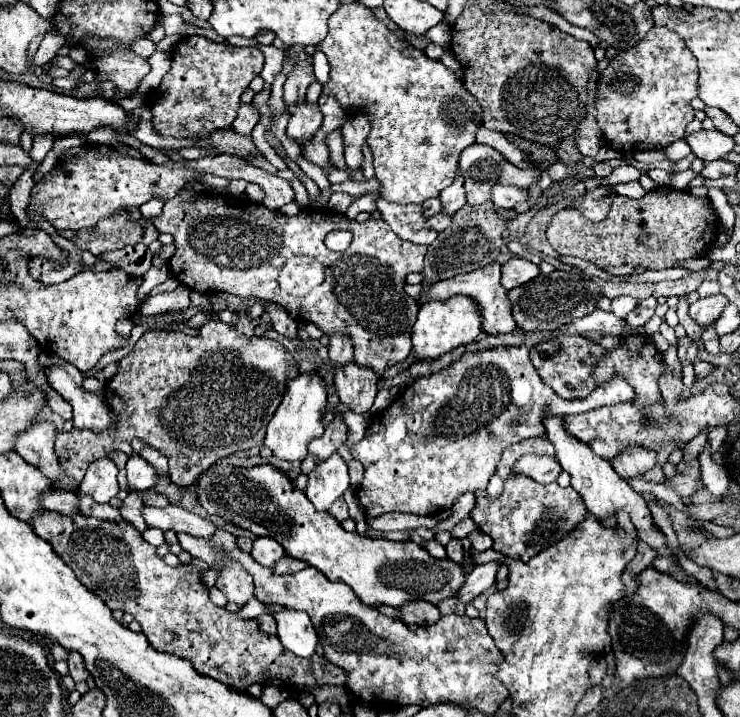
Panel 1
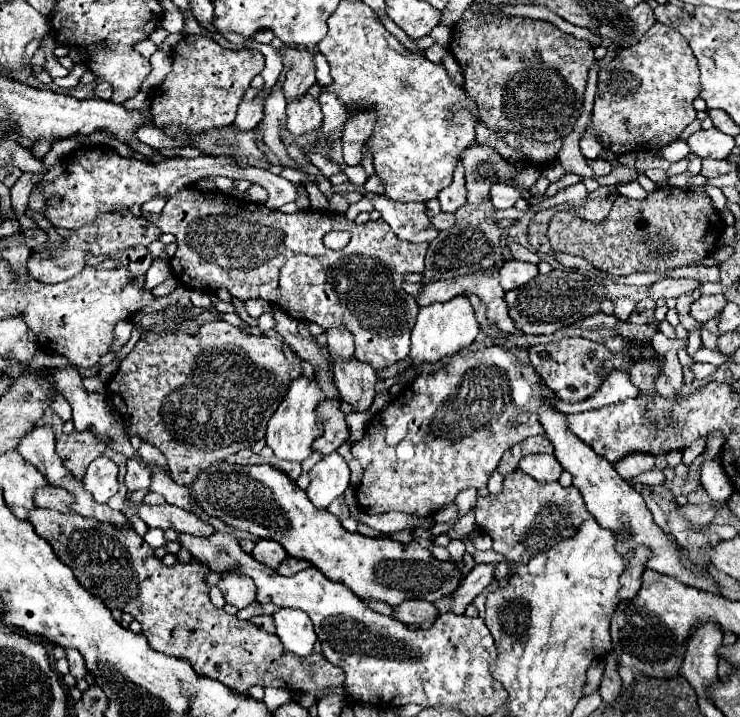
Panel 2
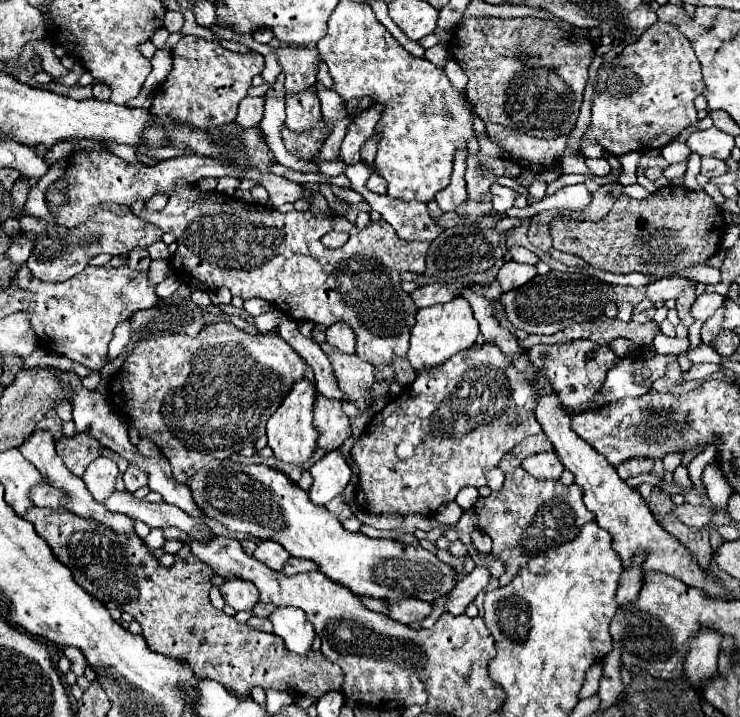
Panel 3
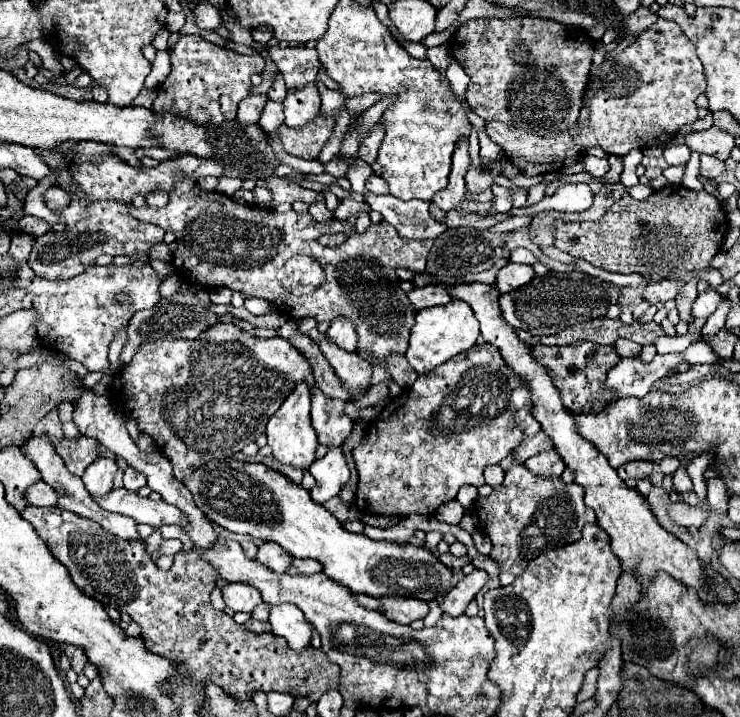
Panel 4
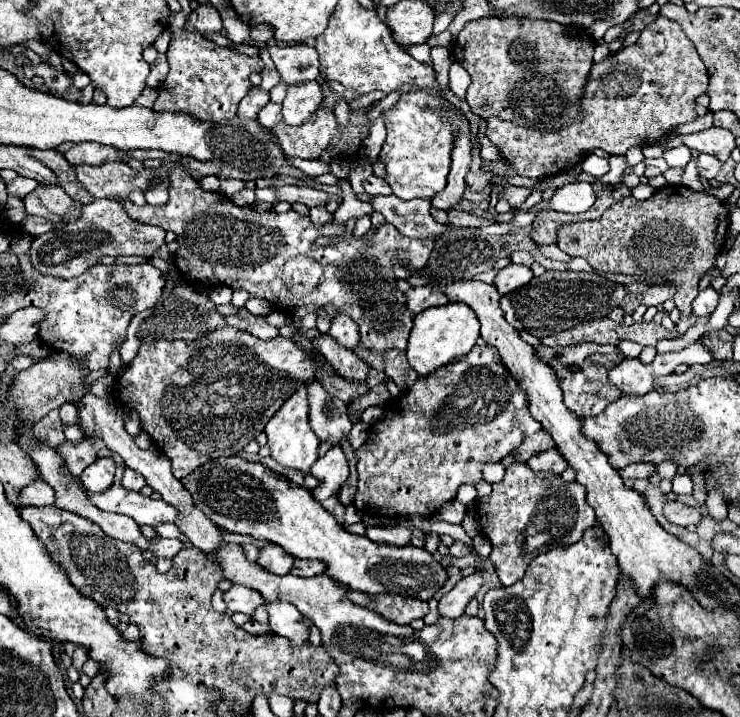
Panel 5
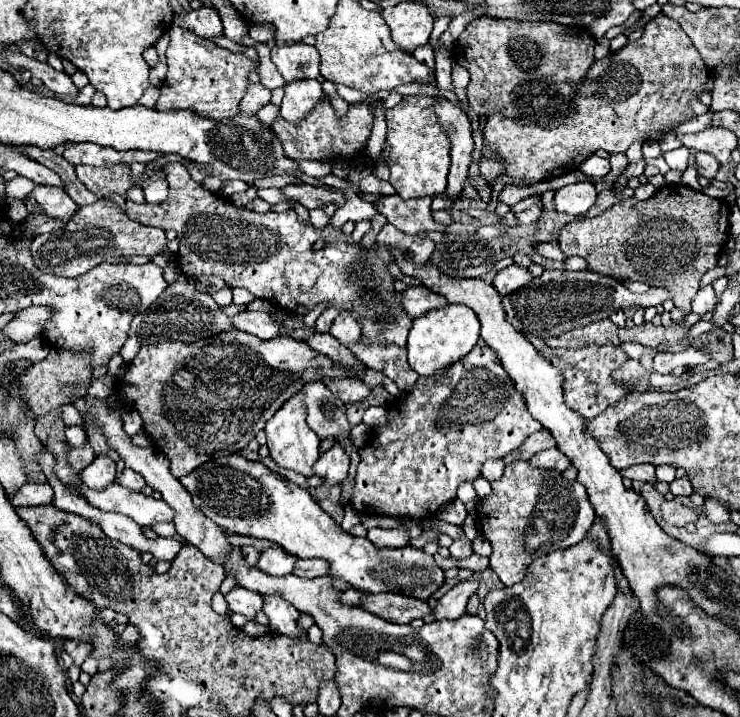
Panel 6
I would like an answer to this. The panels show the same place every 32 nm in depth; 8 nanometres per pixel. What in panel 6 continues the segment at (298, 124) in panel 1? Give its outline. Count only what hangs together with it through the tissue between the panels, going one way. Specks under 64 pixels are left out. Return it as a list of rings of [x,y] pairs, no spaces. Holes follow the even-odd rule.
[[[316,78],[310,80],[294,80],[286,84],[286,94],[280,106],[280,114],[288,122],[298,122],[302,120],[314,106],[316,102],[324,96],[322,86]]]

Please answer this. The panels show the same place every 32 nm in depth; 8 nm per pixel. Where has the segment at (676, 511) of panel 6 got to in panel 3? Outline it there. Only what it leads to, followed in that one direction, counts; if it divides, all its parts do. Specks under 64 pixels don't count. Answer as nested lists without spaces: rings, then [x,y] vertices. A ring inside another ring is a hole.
[[[676,504],[672,508],[672,514],[686,526],[702,528],[712,516],[712,510],[708,506],[692,506],[692,504]]]

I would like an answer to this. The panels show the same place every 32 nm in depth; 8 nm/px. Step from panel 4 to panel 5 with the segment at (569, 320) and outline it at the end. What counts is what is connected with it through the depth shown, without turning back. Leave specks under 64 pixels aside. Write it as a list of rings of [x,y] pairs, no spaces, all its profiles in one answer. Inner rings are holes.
[[[546,270],[542,276],[532,278],[528,286],[518,288],[516,292],[510,292],[500,300],[504,318],[518,330],[526,330],[538,338],[546,336],[556,336],[564,330],[574,328],[576,324],[588,322],[588,320],[598,320],[606,318],[608,312],[614,306],[624,306],[628,300],[640,302],[644,306],[658,306],[666,300],[670,300],[674,294],[672,286],[650,286],[642,294],[630,294],[622,284],[616,284],[604,276],[590,274],[590,272],[556,272],[556,270]]]

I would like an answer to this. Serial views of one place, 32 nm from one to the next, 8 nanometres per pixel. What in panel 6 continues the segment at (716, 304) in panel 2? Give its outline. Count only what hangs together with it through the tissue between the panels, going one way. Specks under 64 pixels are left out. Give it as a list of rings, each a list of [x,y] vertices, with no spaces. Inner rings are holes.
[[[704,286],[698,290],[698,294],[692,300],[692,312],[704,316],[706,312],[712,312],[716,308],[716,296],[712,286]]]

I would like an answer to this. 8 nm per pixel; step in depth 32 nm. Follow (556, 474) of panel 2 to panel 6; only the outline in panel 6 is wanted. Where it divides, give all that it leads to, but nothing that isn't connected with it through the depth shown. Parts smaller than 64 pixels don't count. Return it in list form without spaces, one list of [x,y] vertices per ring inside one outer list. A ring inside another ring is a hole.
[[[548,448],[544,452],[538,452],[536,456],[530,458],[532,466],[540,466],[540,468],[554,468],[554,470],[560,470],[564,472],[570,464],[570,458],[566,454],[562,454],[558,448]]]

